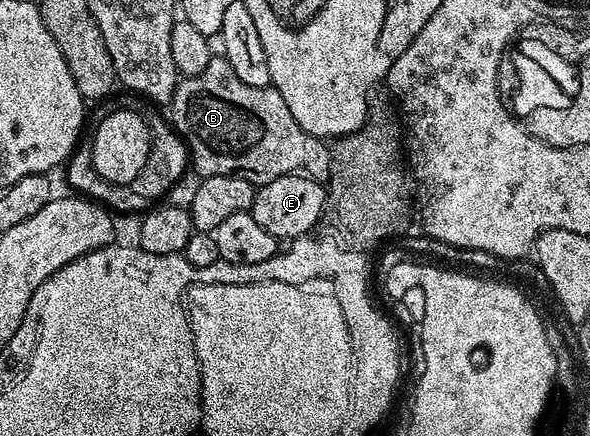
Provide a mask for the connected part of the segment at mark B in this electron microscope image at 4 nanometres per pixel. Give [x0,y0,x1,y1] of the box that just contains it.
[169,54,330,186]

